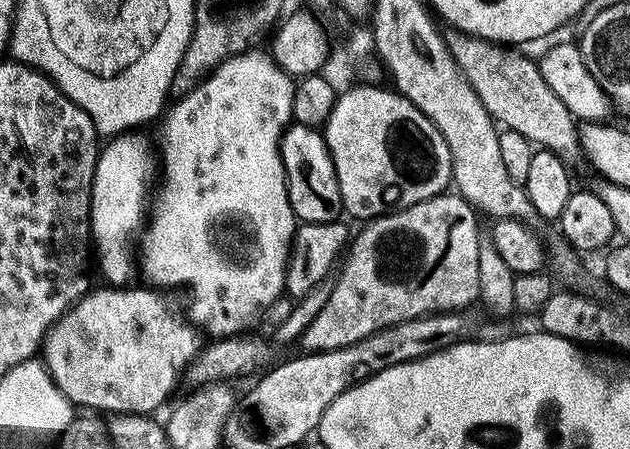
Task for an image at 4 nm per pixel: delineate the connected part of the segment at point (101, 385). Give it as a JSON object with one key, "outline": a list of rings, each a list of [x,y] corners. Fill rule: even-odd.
{"outline":[[[100,287],[86,292],[85,297],[74,304],[45,335],[45,343],[39,349],[44,366],[55,386],[59,386],[69,403],[78,409],[92,410],[97,414],[156,413],[156,408],[172,394],[177,380],[179,384],[189,363],[201,351],[202,333],[184,319],[181,321],[179,317],[172,316],[168,306],[157,297],[160,295],[148,287]]]}

